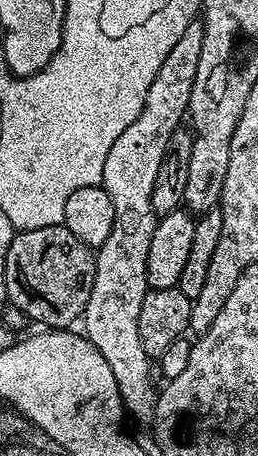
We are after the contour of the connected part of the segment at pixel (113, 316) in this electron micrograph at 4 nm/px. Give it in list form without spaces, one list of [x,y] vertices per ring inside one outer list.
[[[196,20],[184,28],[184,36],[176,40],[176,48],[168,52],[148,96],[144,96],[144,108],[140,116],[120,132],[116,144],[104,160],[102,189],[112,196],[112,232],[108,240],[97,247],[94,263],[96,272],[92,280],[92,292],[88,296],[84,323],[84,337],[104,356],[112,376],[116,376],[116,388],[120,388],[125,413],[139,426],[149,431],[154,424],[156,386],[150,379],[152,360],[144,352],[140,341],[140,307],[148,289],[148,244],[152,244],[152,232],[159,215],[152,208],[152,188],[156,184],[156,172],[160,172],[160,160],[164,160],[172,132],[183,125],[190,109],[192,83],[196,81],[196,67],[200,65],[200,48],[204,44],[205,25]]]

